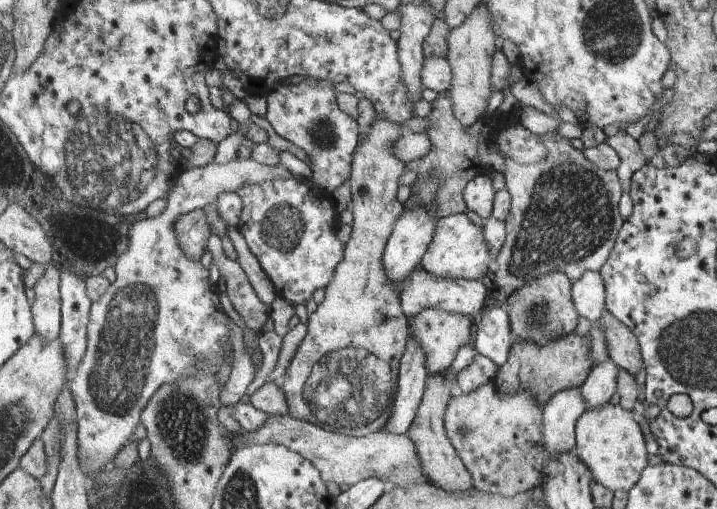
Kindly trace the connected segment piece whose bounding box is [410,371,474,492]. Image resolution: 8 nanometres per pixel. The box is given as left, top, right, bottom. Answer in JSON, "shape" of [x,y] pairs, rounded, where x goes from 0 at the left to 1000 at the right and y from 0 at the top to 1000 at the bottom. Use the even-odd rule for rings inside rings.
{"shape":[[[626,729],[600,737],[594,774],[586,794],[577,831],[572,837],[572,859],[582,874],[591,929],[603,951],[625,965],[653,967],[661,955],[661,939],[650,912],[643,904],[622,843],[622,806],[628,786],[639,768],[637,747],[639,739],[633,741],[626,735]]]}

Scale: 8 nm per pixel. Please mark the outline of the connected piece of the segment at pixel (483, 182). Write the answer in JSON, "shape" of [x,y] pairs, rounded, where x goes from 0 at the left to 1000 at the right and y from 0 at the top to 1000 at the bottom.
{"shape":[[[686,336],[674,338],[651,363],[649,389],[658,417],[674,432],[682,428],[689,415],[689,401],[695,373],[688,365]]]}

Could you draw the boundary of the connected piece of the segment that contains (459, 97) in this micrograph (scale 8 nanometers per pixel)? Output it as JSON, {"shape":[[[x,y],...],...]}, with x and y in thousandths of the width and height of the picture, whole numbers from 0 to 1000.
{"shape":[[[668,12],[664,22],[625,75],[625,116],[633,141],[630,171],[625,185],[630,193],[630,216],[637,236],[649,248],[660,248],[665,236],[679,230],[679,204],[688,181],[686,141],[689,134],[690,57],[682,22]]]}

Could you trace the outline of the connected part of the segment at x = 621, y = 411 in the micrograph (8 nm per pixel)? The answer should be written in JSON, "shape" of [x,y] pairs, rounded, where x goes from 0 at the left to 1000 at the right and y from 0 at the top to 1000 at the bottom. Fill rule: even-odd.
{"shape":[[[842,794],[834,804],[819,804],[803,837],[805,876],[801,890],[824,921],[828,943],[856,969],[879,963],[895,939],[905,912],[902,868],[894,849],[891,823],[868,794]]]}

